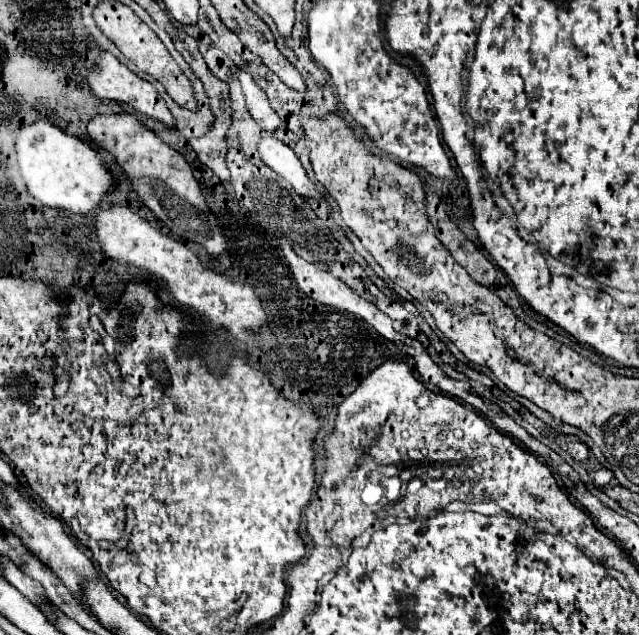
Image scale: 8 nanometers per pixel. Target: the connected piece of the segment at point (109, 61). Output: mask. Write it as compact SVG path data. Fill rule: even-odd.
M105 52L101 54L101 60L99 64L91 70L89 74L89 86L93 90L95 96L99 98L107 98L107 100L115 100L115 102L125 102L129 106L133 106L135 110L151 116L151 118L157 118L159 122L167 124L169 128L175 128L175 120L173 120L173 114L169 112L165 100L157 94L155 86L143 78L139 78L135 72L131 72L127 66L123 66L113 54Z

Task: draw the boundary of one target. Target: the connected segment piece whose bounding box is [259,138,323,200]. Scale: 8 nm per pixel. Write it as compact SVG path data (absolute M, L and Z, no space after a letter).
M265 138L259 144L259 154L261 154L261 160L269 168L273 168L277 174L281 174L301 196L323 200L323 196L317 192L315 184L309 180L309 176L305 174L305 168L301 166L299 158L289 146L281 144L275 138Z

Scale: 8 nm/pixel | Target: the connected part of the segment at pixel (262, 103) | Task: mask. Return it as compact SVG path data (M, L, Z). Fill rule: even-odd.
M241 70L237 78L243 84L243 94L247 98L247 108L251 112L253 120L261 128L265 128L269 132L275 132L281 126L281 118L277 116L277 112L273 112L273 108L271 108L271 104L267 100L267 94L255 84L255 80L247 72Z

